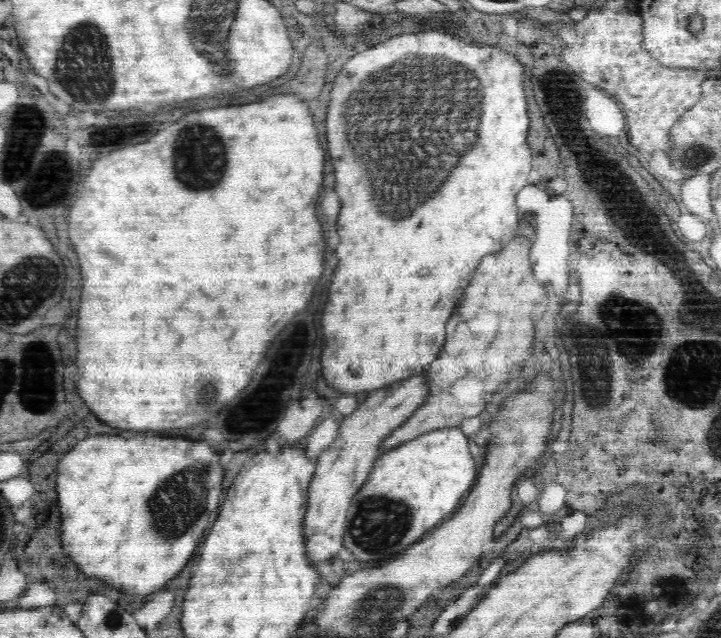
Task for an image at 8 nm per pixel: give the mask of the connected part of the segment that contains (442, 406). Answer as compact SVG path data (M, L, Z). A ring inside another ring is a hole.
M526 238L512 240L502 252L482 258L470 286L464 292L462 302L456 306L456 314L446 324L446 344L440 356L428 366L426 378L430 378L429 396L425 398L414 414L393 430L390 436L382 441L380 453L398 446L402 440L418 438L418 434L426 434L432 430L440 430L446 426L461 426L462 420L479 412L470 412L468 416L460 416L458 412L458 390L456 384L464 378L478 382L484 392L495 393L506 384L506 376L510 374L516 362L528 360L534 338L534 324L530 320L530 312L536 302L546 296L546 288L540 286L530 268L528 256L530 244Z

